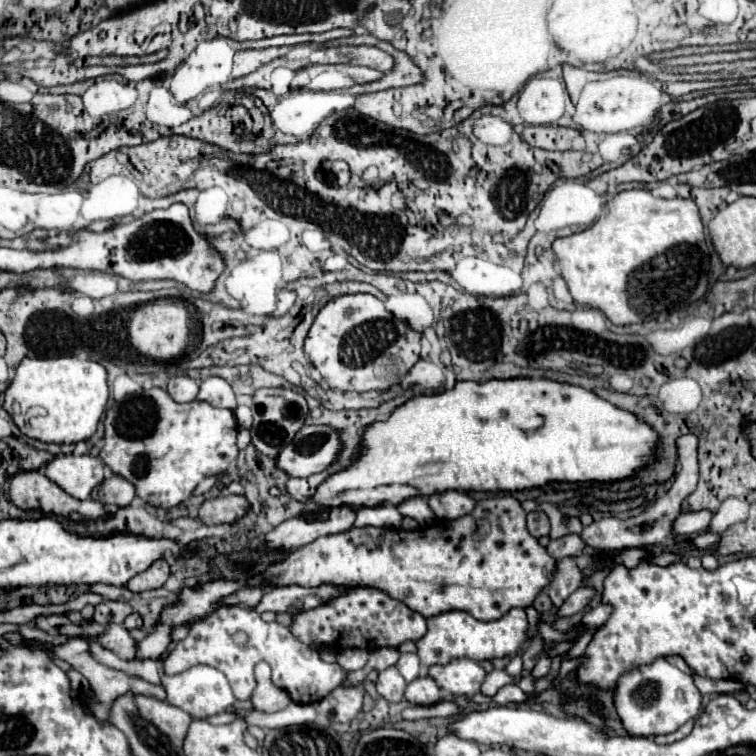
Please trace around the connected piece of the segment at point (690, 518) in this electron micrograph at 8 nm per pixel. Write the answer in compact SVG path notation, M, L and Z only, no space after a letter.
M710 509L680 513L678 519L674 521L674 531L676 531L678 535L692 535L692 533L704 531L704 529L710 527L712 515L714 515L714 513L712 513Z

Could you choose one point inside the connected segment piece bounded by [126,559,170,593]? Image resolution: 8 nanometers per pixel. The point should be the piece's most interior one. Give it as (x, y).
(156, 576)

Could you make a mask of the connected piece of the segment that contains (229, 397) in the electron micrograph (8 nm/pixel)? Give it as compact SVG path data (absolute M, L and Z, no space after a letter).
M208 377L200 381L200 391L196 395L198 401L206 401L214 407L224 407L234 411L236 409L236 395L230 389L230 385L226 381L222 381L220 377Z

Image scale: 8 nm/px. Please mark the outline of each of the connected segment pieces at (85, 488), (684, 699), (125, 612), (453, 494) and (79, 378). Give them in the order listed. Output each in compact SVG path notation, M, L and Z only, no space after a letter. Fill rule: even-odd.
M88 453L82 457L58 455L58 457L54 457L54 461L50 461L46 465L46 477L50 481L54 481L58 487L62 487L68 495L72 495L76 499L88 499L92 489L104 481L104 461L98 457L92 457Z
M658 659L652 665L642 665L620 677L616 687L616 711L624 729L638 737L656 737L672 733L686 721L696 719L702 713L702 695L696 689L692 675L682 673L666 659Z
M102 601L100 605L96 605L94 621L102 623L102 625L122 623L130 613L132 613L132 607L124 601Z
M444 491L444 493L434 493L426 497L430 509L436 513L440 519L458 519L464 517L474 509L474 499L468 493L462 491Z
M56 357L56 359L26 359L18 365L16 375L6 389L4 409L10 413L18 429L38 441L44 443L78 443L86 441L96 433L98 421L108 403L108 385L106 385L106 369L96 361L82 361L78 357ZM28 407L44 407L46 415L32 417L28 421Z

